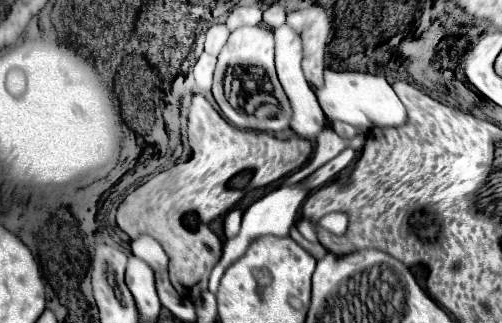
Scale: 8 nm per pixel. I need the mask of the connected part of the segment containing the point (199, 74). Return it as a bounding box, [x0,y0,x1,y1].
[193,54,215,92]

